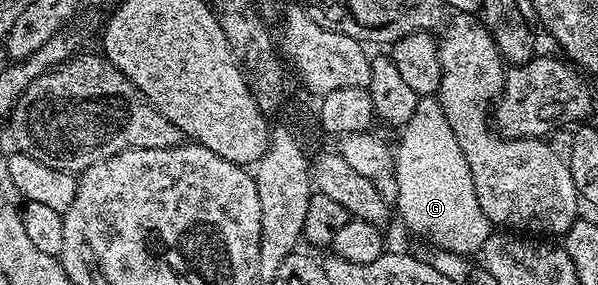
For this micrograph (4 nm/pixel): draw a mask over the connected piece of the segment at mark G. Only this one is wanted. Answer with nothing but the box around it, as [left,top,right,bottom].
[394,97,494,257]

